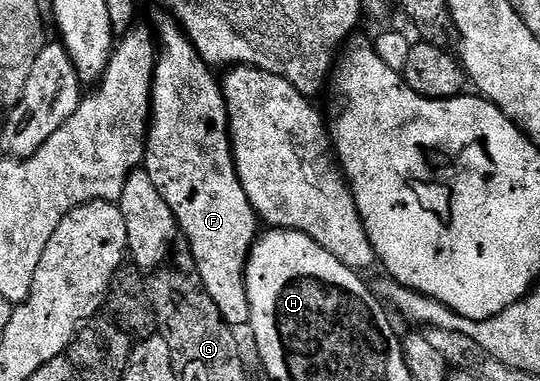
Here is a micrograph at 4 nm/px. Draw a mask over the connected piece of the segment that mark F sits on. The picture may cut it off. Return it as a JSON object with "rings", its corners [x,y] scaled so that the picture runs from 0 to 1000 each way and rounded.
{"rings":[[[307,50],[294,66],[294,97],[291,87],[291,157],[287,165],[287,197],[280,205],[280,304],[276,310],[276,336],[272,344],[272,367],[265,396],[265,433],[269,449],[276,459],[276,470],[283,470],[283,491],[291,491],[291,501],[298,501],[298,522],[306,522],[306,533],[313,533],[313,543],[324,567],[326,593],[346,619],[346,643],[354,651],[354,675],[361,682],[361,706],[369,714],[365,724],[367,745],[374,761],[387,774],[387,785],[394,785],[394,795],[402,795],[402,816],[409,816],[409,827],[420,843],[422,853],[441,858],[441,853],[456,856],[465,840],[465,819],[461,816],[461,785],[457,782],[457,672],[465,667],[465,646],[472,640],[483,612],[483,583],[480,562],[472,546],[461,533],[461,522],[454,512],[454,491],[446,491],[446,470],[435,446],[435,409],[428,404],[428,352],[420,323],[420,273],[413,257],[413,236],[402,202],[396,202],[393,173],[376,157],[376,147],[361,131],[361,118],[354,110],[352,97],[339,84],[337,73],[322,52]]]}

